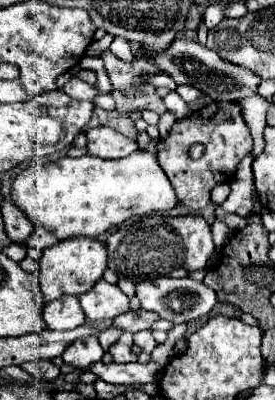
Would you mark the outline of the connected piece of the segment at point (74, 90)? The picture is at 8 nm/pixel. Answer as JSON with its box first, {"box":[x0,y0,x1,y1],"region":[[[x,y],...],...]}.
{"box":[62,77,102,101],"region":[[[72,77],[72,79],[64,85],[62,91],[68,93],[70,97],[74,97],[74,99],[86,99],[86,101],[88,101],[88,99],[92,101],[96,95],[102,93],[96,83],[86,83],[86,81],[82,81],[80,77]]]}

